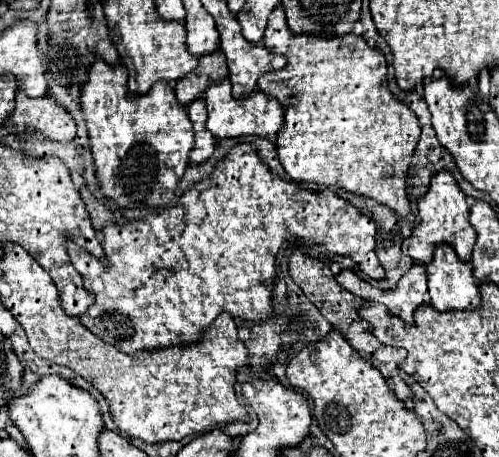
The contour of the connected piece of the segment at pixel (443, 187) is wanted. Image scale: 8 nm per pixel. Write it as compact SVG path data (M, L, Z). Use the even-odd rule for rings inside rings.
M440 171L434 175L428 193L418 199L418 215L420 215L420 225L414 229L414 233L402 245L406 255L410 255L416 263L428 265L432 261L432 245L448 243L454 247L460 261L464 261L464 263L470 261L472 247L476 243L476 231L468 221L470 209L466 205L466 197L450 173Z

